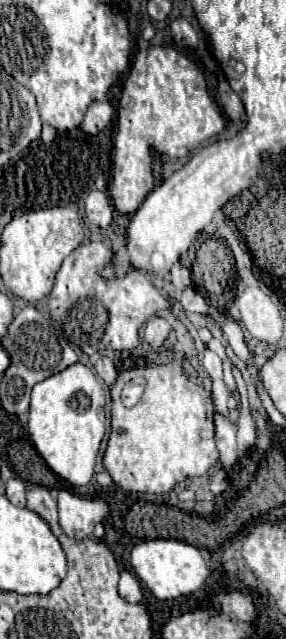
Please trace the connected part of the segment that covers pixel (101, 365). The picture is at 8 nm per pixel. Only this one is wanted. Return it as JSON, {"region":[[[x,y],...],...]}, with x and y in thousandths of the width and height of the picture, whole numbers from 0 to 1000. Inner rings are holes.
{"region":[[[360,559],[360,562],[346,562],[346,565],[332,568],[332,581],[346,584],[346,590],[353,590],[374,603],[388,603],[388,599],[409,593],[409,577],[402,577],[395,565],[374,562],[374,559]]]}

